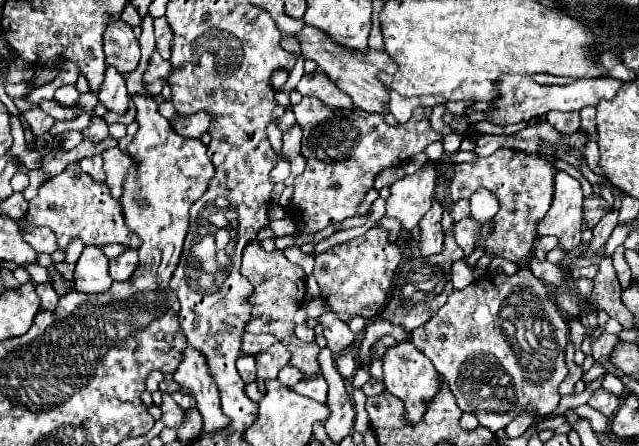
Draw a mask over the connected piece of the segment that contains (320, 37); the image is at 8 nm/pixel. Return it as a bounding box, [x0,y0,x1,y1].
[297,25,397,113]

